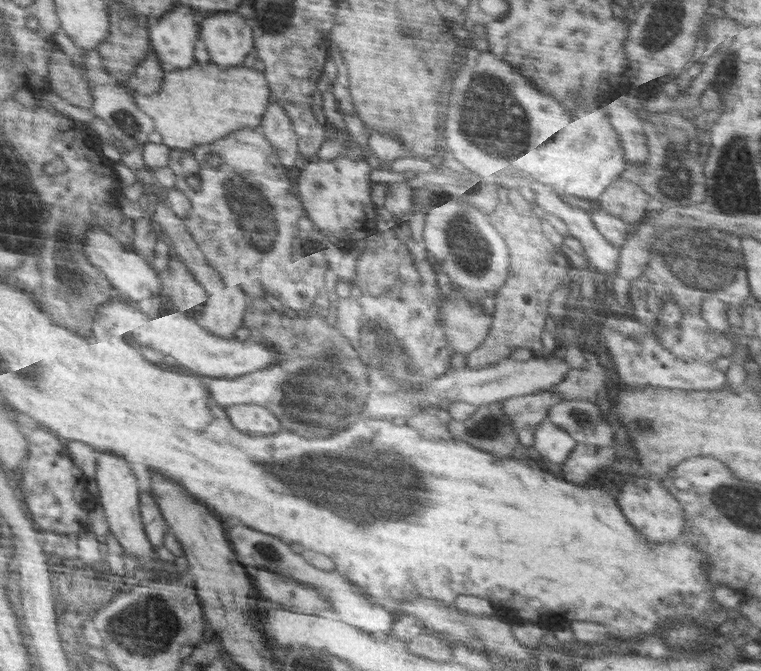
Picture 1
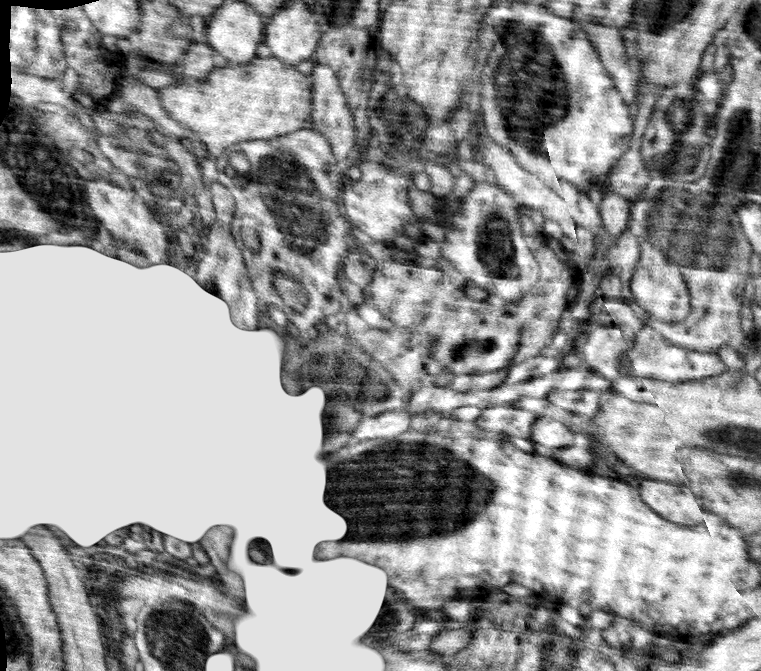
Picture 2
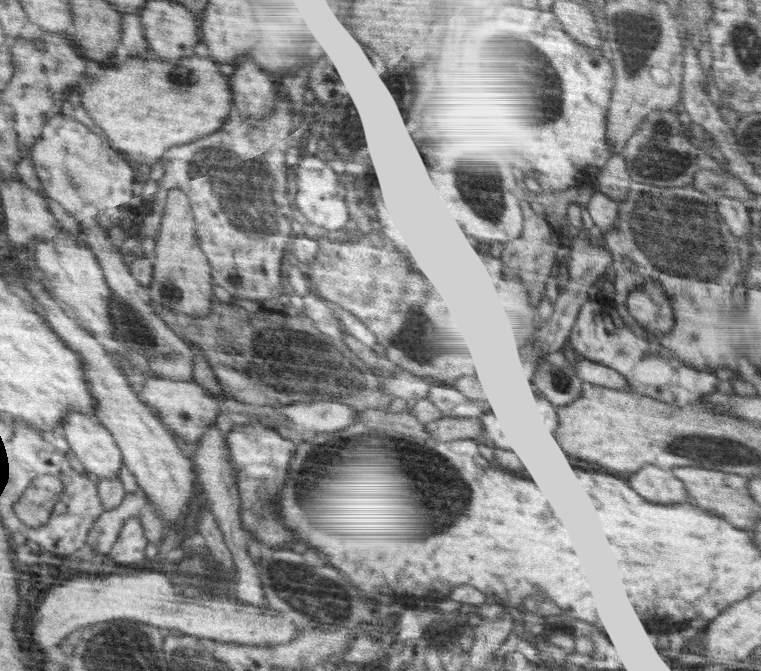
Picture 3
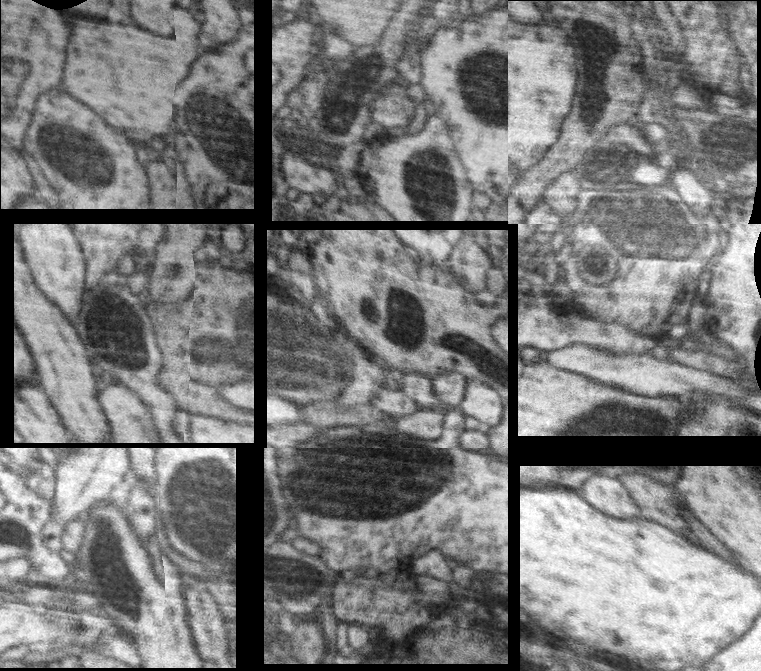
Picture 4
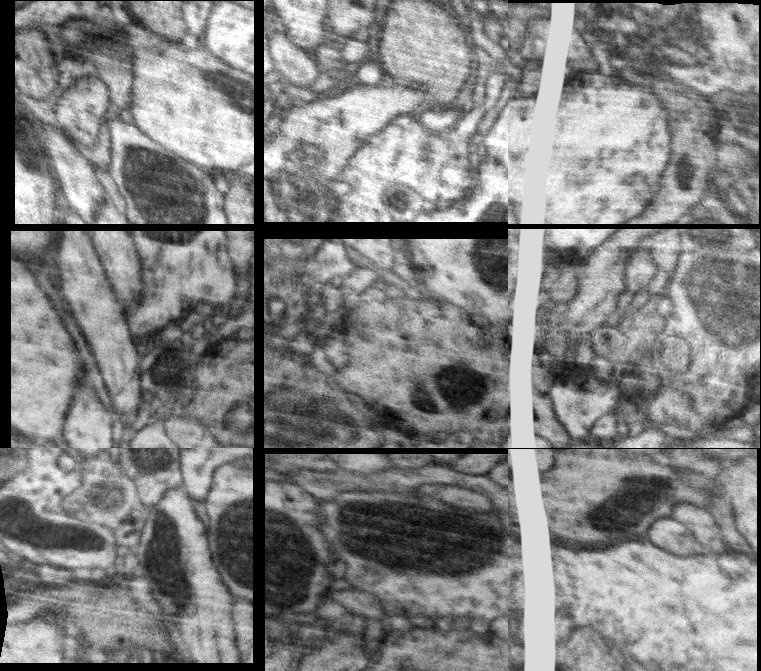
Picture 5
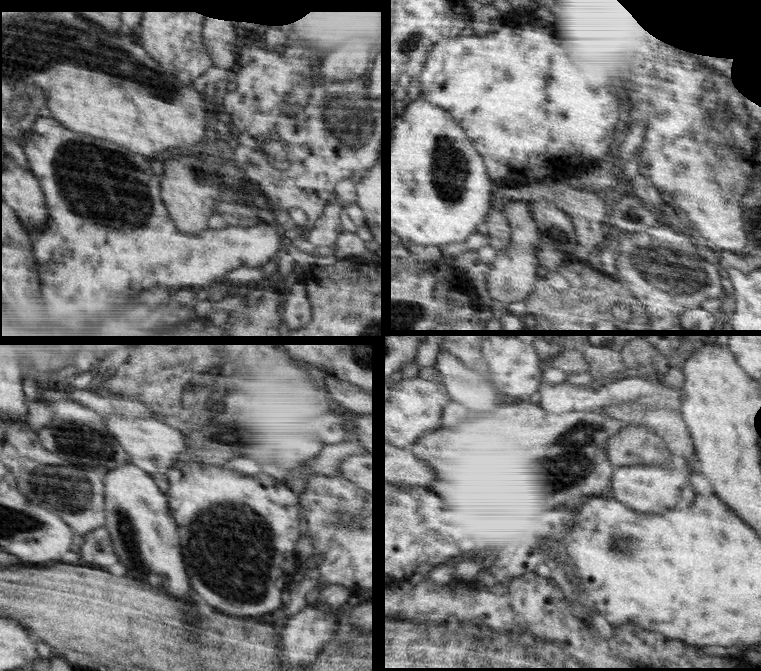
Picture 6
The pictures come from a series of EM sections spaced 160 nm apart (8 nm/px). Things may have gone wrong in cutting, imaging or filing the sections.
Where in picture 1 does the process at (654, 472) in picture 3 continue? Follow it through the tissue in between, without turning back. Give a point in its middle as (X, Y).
(648, 505)

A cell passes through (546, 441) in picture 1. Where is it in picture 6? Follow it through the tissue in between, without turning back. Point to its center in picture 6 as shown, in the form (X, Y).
(466, 387)

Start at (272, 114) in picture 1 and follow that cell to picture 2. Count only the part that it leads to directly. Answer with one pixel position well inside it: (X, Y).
(330, 112)

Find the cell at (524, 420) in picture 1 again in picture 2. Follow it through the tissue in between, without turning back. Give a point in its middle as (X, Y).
(508, 420)

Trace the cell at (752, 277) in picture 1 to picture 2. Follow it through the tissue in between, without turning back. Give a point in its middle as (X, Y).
(753, 218)

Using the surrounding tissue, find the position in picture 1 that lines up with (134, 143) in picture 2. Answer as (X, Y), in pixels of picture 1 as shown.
(86, 149)

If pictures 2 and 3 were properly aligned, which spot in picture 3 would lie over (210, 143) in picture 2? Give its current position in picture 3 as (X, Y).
(146, 154)

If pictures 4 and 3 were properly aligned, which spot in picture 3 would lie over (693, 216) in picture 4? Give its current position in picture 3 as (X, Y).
(724, 217)

